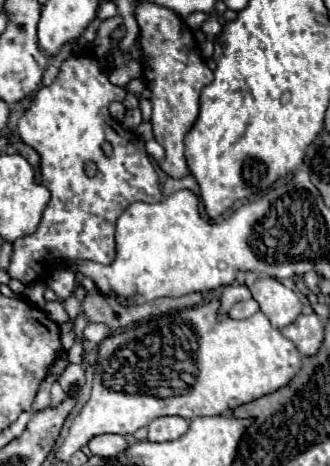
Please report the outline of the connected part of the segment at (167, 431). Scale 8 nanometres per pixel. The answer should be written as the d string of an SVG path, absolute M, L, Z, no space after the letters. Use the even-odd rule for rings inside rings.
M163 416L155 418L149 424L149 440L151 442L171 442L181 438L189 428L189 422L181 416Z

